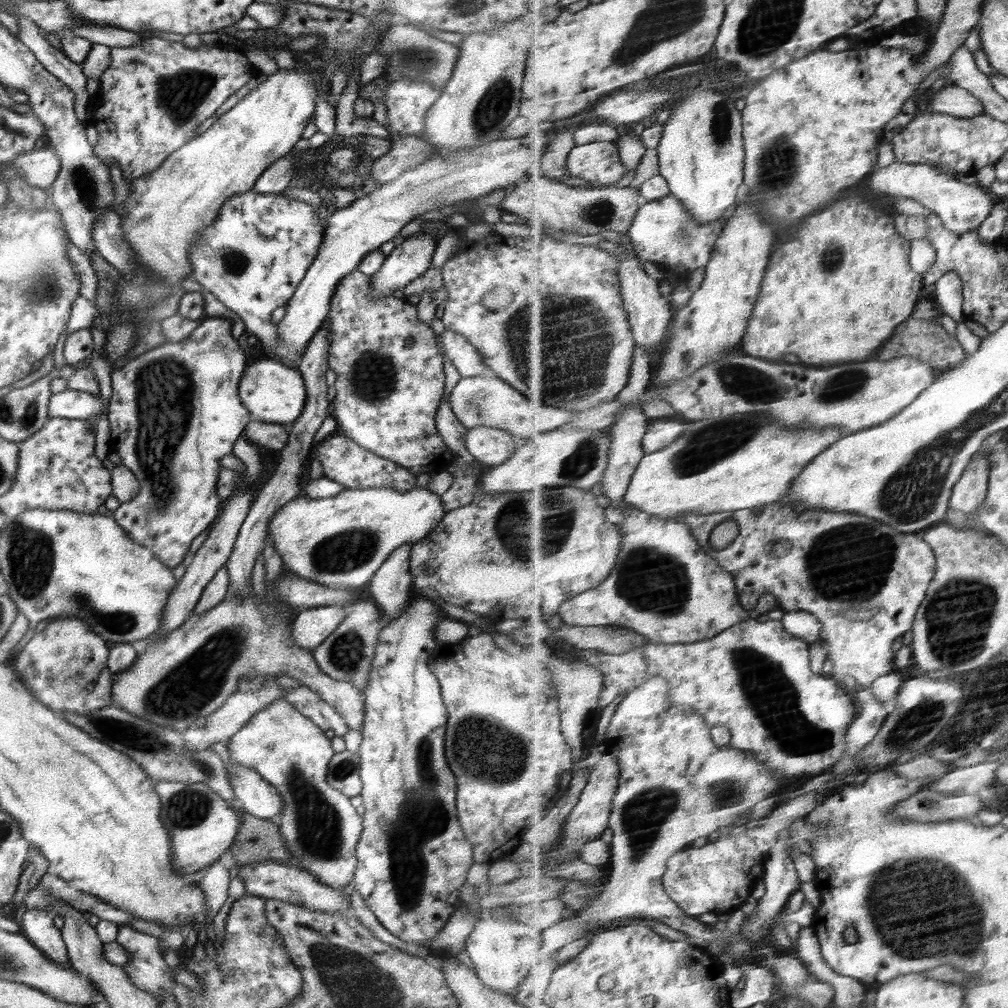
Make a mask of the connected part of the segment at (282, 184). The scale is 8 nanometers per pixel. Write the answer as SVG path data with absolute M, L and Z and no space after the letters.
M290 156L280 157L256 179L253 189L260 194L282 193L295 174L295 161Z

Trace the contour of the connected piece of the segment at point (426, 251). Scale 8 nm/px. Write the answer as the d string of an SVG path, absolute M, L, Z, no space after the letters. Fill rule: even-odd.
M430 232L403 239L386 256L380 270L372 276L372 291L375 298L392 295L394 289L404 287L422 275L430 264L436 248L436 237Z

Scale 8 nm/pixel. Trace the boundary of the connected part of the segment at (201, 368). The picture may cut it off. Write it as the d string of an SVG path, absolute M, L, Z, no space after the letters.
M207 317L206 319L188 336L188 339L180 342L166 342L146 351L141 356L125 362L118 369L112 371L112 395L108 404L108 422L110 422L111 431L111 450L116 451L116 454L122 458L122 465L126 466L136 480L140 482L140 491L132 497L131 501L120 503L120 506L113 512L113 517L116 523L128 533L132 541L139 545L145 546L152 550L160 562L170 569L174 569L184 560L184 556L192 544L192 540L201 532L208 530L216 520L221 510L221 504L224 500L220 499L217 493L218 474L222 470L220 459L226 454L230 454L234 448L234 442L244 433L246 426L254 418L244 407L244 403L240 401L238 386L240 378L244 375L244 370L247 368L248 359L238 340L235 340L231 335L232 326L223 317Z

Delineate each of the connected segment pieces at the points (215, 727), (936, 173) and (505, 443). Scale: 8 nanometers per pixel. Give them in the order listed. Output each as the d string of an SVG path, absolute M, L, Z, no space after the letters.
M270 678L266 683L262 683L262 687L256 689L256 691L234 691L232 695L228 695L228 698L226 698L226 701L224 701L224 704L220 706L219 709L209 714L204 727L193 726L191 729L184 729L184 731L181 732L184 741L186 741L186 747L200 751L208 749L212 744L219 742L226 743L232 735L235 735L245 726L249 718L252 718L258 710L266 708L270 702L282 696L282 689L278 687L278 683L274 681L274 678Z
M896 160L895 163L879 169L870 180L873 192L888 195L905 196L922 201L926 207L936 211L944 224L957 233L976 231L990 218L993 208L1000 202L994 193L977 184L971 178L958 178L946 174L934 165L908 164Z
M484 426L468 429L464 436L468 452L486 468L494 468L514 454L512 438L506 431Z

